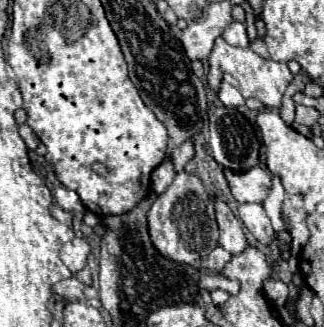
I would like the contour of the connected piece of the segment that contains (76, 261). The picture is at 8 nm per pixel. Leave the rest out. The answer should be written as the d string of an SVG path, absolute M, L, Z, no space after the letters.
M74 238L74 240L66 242L60 250L60 258L72 274L76 274L78 270L82 270L86 266L88 254L90 254L90 244L84 238Z

